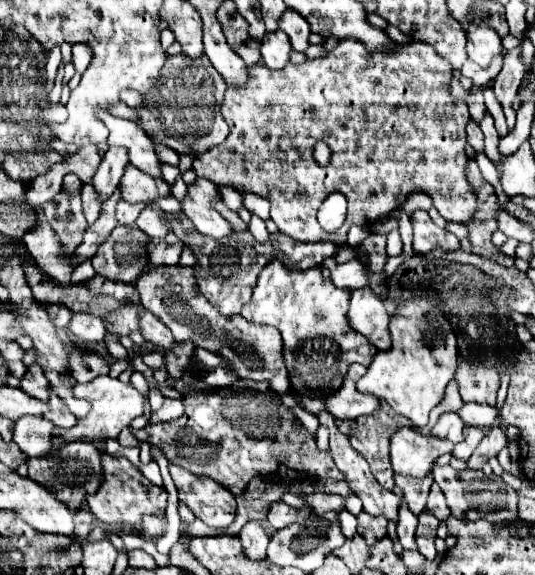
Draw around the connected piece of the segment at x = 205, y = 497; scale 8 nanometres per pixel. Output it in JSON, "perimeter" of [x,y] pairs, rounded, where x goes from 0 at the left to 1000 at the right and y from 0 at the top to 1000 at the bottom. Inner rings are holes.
{"perimeter":[[[318,809],[333,864],[359,892],[400,920],[426,917],[441,899],[441,868],[411,840],[389,830],[366,830],[333,809]]]}

